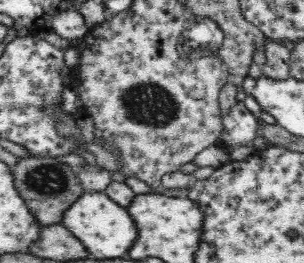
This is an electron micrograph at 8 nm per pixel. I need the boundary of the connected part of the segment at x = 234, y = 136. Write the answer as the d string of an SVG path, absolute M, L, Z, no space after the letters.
M238 101L227 116L224 116L221 140L233 144L233 147L246 145L249 141L253 141L256 125L255 115L245 107L243 101Z

